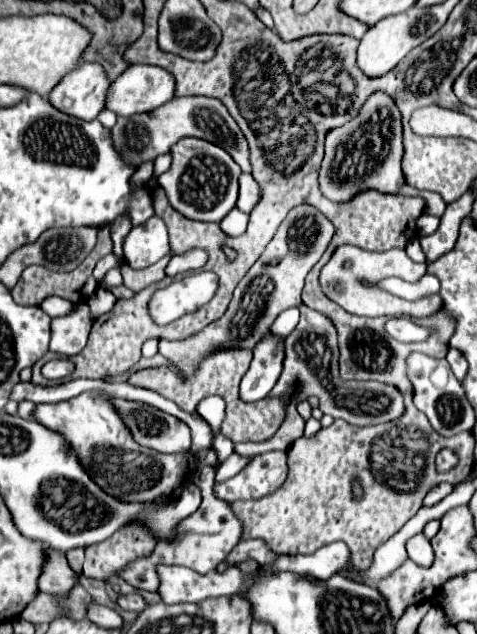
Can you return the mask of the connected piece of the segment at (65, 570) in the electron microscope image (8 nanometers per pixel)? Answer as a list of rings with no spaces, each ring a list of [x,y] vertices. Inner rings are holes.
[[[46,549],[46,563],[38,579],[38,587],[42,593],[48,593],[52,597],[68,595],[68,591],[78,583],[78,579],[80,579],[80,573],[70,569],[64,553]]]

